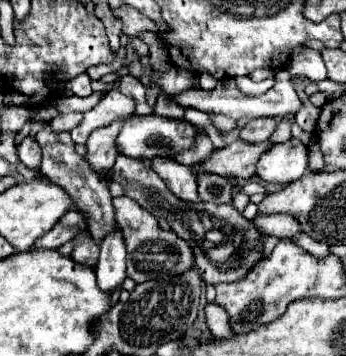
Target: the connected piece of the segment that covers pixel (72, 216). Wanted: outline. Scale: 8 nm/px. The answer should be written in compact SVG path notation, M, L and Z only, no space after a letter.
M70 210L66 212L66 216L62 216L62 220L58 220L58 224L50 232L46 232L46 236L40 236L32 244L32 250L38 250L38 248L56 250L68 240L72 240L80 230L86 230L86 220L78 210Z

